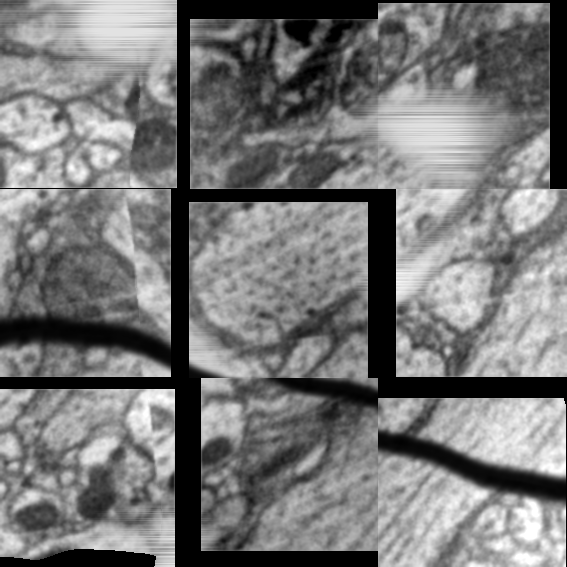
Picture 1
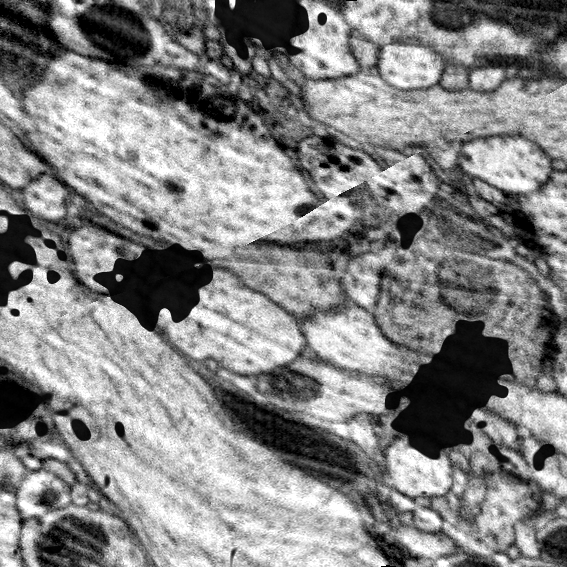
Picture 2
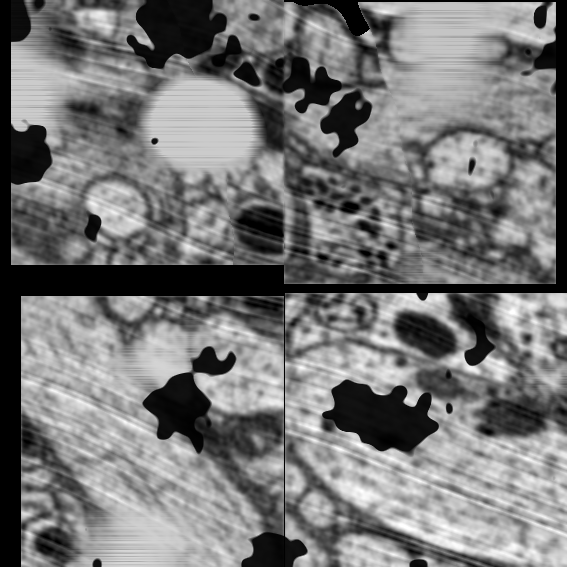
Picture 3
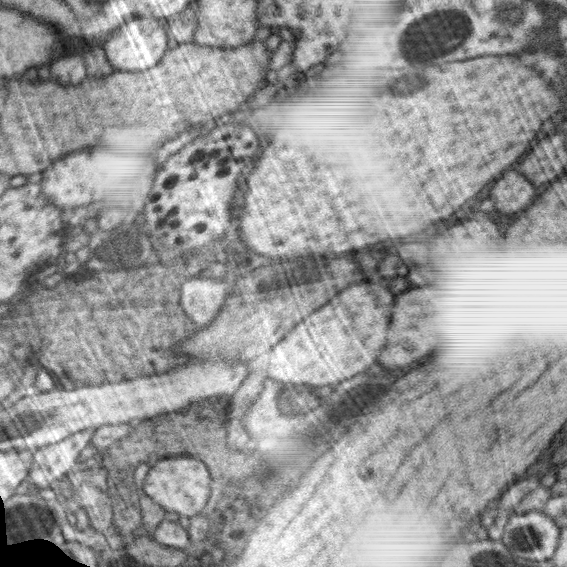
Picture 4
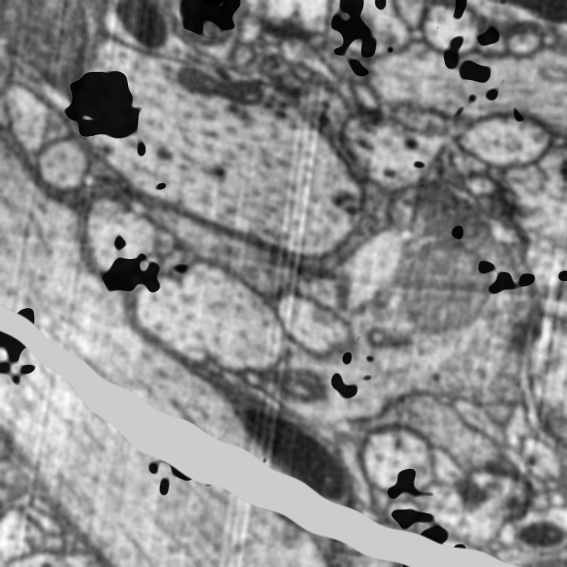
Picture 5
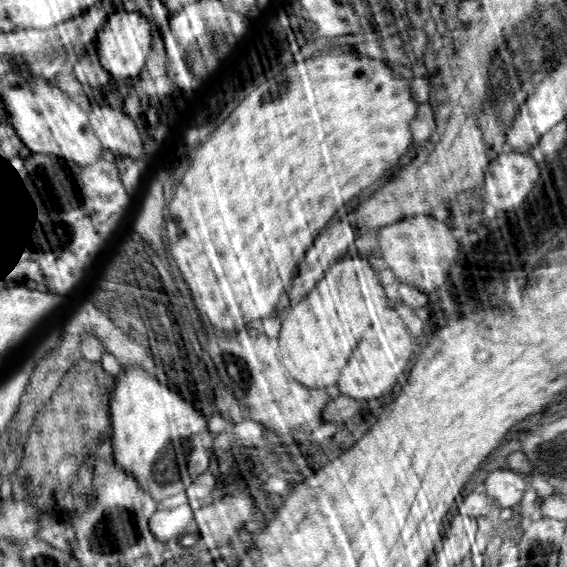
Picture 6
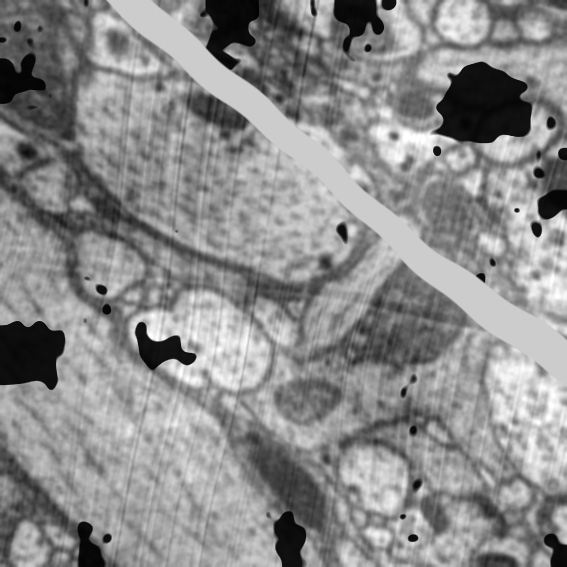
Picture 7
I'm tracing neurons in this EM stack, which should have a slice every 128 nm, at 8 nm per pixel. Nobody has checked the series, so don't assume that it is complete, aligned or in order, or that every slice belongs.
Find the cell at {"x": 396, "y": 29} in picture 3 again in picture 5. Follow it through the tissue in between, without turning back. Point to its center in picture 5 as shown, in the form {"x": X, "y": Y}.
{"x": 452, "y": 28}

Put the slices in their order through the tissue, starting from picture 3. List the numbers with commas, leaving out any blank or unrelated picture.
3, 4, 2, 5, 7, 1, 6

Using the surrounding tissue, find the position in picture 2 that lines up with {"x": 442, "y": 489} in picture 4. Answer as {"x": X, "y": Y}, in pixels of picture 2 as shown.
{"x": 138, "y": 467}

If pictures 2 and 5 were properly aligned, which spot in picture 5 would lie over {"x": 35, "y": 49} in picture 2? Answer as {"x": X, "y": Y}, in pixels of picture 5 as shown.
{"x": 67, "y": 23}

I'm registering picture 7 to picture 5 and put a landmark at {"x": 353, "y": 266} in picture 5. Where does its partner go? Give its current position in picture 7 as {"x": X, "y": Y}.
{"x": 338, "y": 282}

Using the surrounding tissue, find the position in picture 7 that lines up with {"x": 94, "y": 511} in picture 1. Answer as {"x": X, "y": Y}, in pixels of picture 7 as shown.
{"x": 438, "y": 561}

